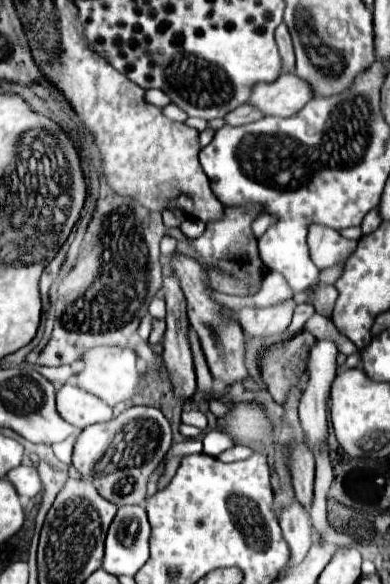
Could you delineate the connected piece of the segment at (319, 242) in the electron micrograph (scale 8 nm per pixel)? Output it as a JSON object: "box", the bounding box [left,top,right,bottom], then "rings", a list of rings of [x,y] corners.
{"box":[309,225,357,269],"rings":[[[325,225],[309,227],[309,249],[311,259],[319,269],[327,269],[347,261],[357,247],[357,241],[341,237],[339,231]]]}

